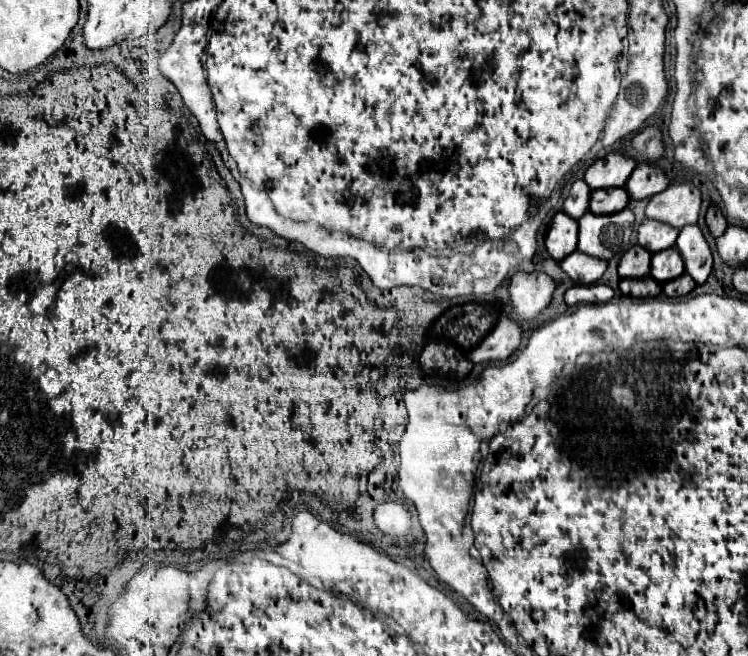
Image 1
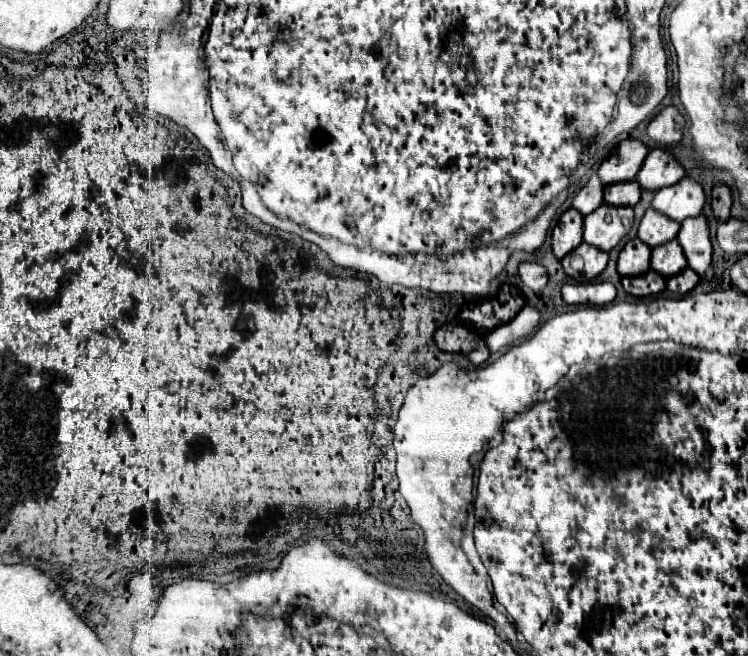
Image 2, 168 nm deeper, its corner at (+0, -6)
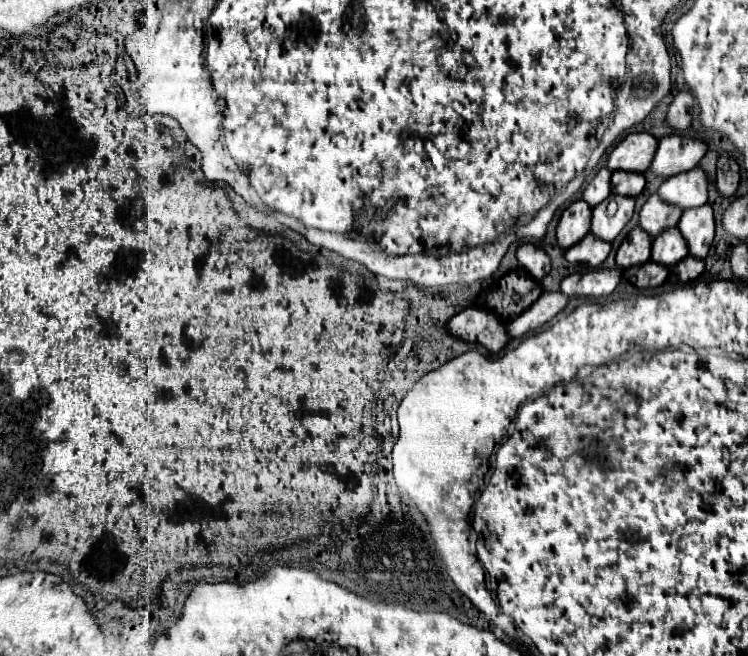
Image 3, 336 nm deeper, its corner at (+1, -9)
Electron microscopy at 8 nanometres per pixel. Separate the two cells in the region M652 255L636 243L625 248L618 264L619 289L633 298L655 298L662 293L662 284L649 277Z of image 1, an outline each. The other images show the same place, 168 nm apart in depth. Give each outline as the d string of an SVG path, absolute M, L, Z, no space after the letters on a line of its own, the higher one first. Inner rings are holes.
M636 243L625 248L623 257L618 264L618 275L620 279L641 279L649 277L652 255L648 250Z
M651 277L632 279L624 278L620 279L619 289L625 296L631 296L633 298L655 298L662 293L662 284L656 282Z

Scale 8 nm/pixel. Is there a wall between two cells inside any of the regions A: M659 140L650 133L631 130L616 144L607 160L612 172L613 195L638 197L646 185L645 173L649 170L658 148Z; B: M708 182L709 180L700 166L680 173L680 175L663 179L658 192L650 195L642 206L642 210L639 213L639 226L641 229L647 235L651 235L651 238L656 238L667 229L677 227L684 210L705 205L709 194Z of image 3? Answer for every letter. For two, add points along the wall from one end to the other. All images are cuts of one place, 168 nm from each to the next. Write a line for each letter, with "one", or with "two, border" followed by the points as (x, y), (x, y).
A: two, border (612, 172), (625, 170), (628, 172), (642, 172), (644, 174)
B: two, border (657, 193), (665, 202), (677, 206), (682, 211)

